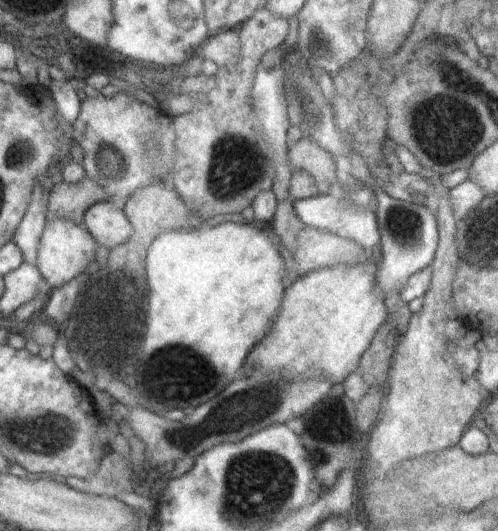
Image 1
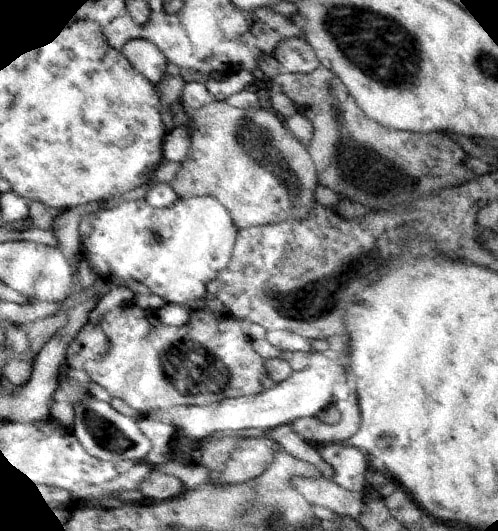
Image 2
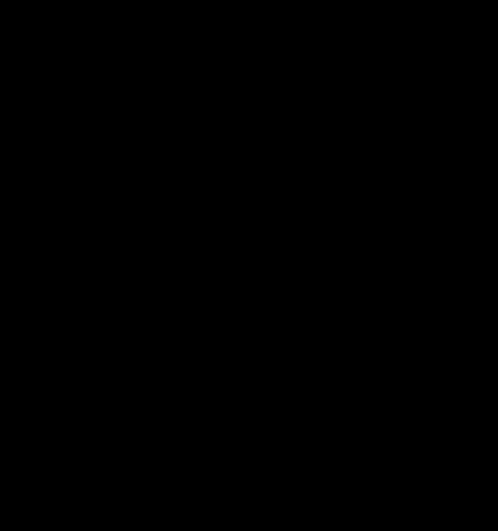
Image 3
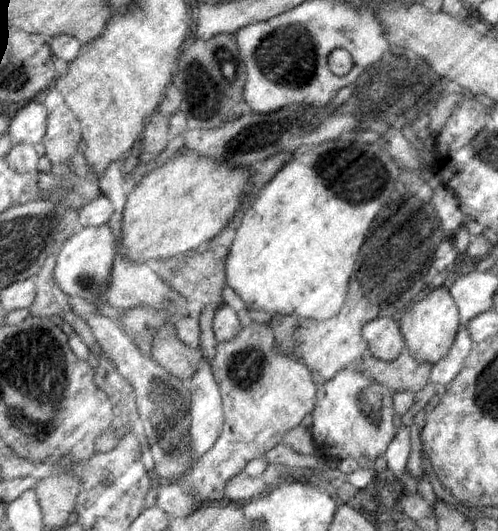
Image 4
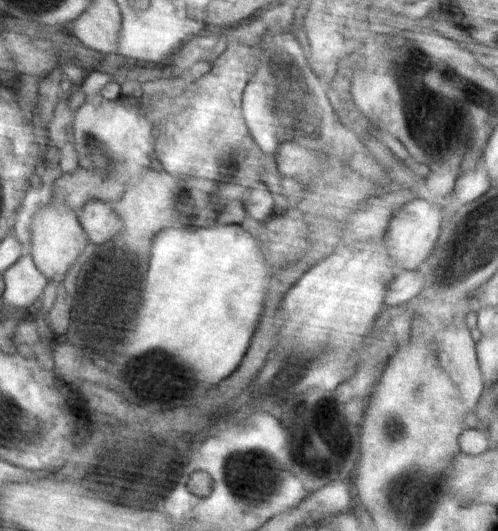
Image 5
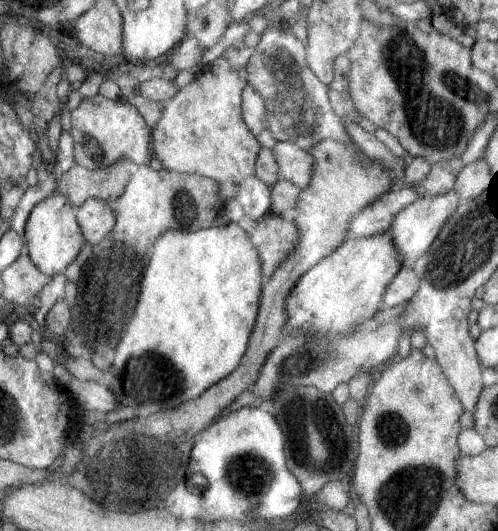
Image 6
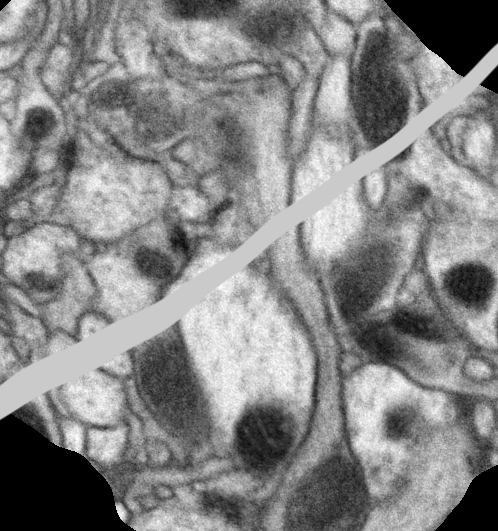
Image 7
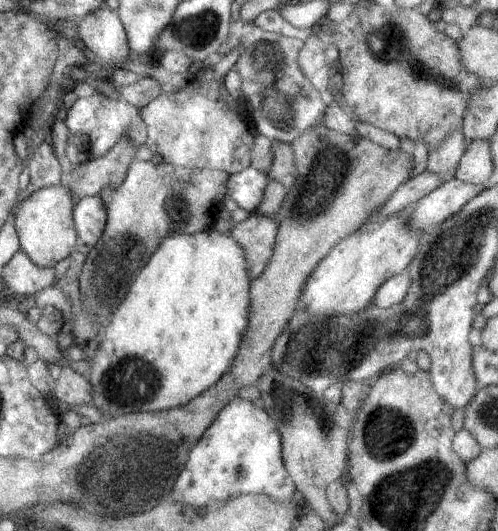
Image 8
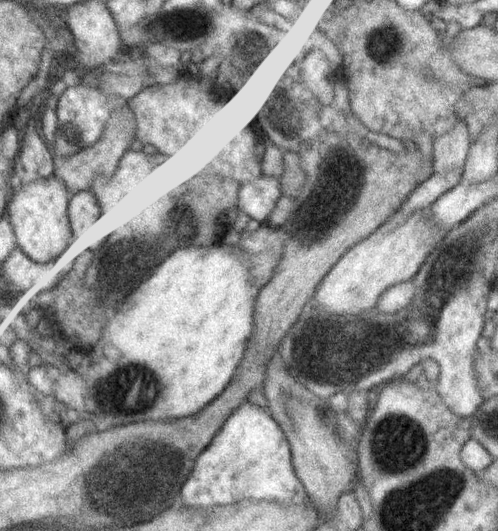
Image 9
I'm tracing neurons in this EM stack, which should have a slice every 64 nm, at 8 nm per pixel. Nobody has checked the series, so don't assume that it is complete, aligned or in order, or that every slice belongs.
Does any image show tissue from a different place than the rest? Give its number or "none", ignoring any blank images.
2

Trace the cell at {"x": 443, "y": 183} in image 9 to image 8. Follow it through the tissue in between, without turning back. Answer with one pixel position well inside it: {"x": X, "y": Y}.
{"x": 413, "y": 190}

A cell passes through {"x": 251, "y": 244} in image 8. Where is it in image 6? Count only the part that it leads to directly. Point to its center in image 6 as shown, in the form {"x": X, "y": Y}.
{"x": 275, "y": 237}

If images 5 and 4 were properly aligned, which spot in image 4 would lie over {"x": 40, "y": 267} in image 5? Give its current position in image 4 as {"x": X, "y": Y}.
{"x": 454, "y": 307}

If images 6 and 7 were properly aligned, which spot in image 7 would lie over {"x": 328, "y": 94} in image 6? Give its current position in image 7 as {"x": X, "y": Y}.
{"x": 173, "y": 77}

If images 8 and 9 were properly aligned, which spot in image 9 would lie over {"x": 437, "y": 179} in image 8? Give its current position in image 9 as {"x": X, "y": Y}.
{"x": 443, "y": 185}

